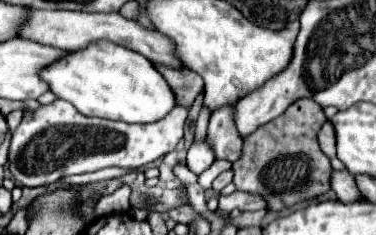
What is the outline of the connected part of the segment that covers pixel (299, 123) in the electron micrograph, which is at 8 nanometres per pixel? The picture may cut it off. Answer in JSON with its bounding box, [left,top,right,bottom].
[233,98,333,212]

